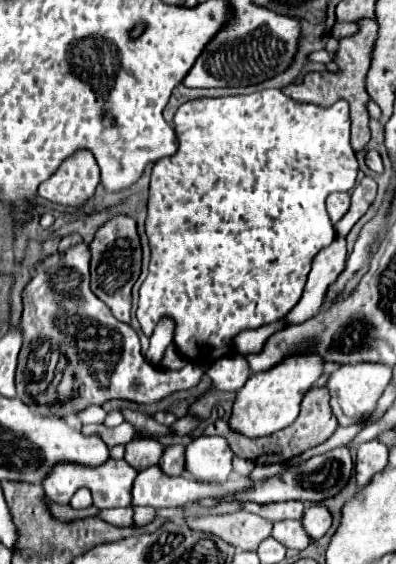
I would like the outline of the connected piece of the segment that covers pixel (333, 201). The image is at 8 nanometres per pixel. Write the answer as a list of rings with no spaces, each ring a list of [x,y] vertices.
[[[333,193],[327,197],[327,213],[333,223],[337,223],[349,209],[349,193]]]

